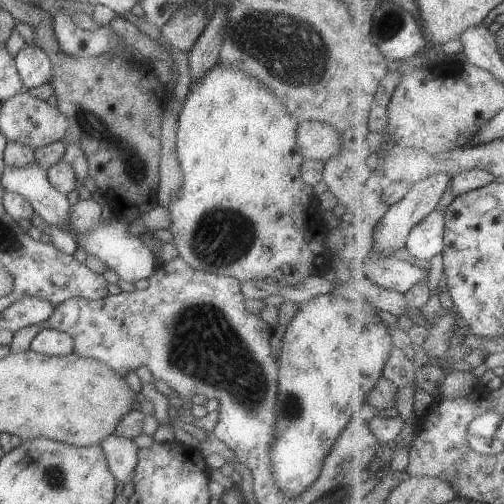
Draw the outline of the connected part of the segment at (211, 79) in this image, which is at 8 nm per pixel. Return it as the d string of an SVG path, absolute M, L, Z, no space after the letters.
M220 60L216 66L208 69L199 79L196 79L189 87L189 92L182 104L178 117L176 156L183 170L183 183L176 193L176 198L166 207L170 212L170 232L174 235L174 246L178 249L179 256L192 268L217 275L237 278L242 281L257 281L271 278L284 287L301 285L312 274L318 274L318 264L326 264L330 254L326 254L326 239L328 231L323 224L322 217L318 212L317 194L314 189L307 185L301 175L303 156L297 149L298 122L283 105L282 101L274 98L262 82L256 78L250 78L250 74L242 74L240 70L234 70L234 66L222 66Z

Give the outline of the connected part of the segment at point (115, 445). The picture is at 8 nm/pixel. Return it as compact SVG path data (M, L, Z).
M110 435L100 446L104 449L109 469L122 484L132 483L138 464L138 446L133 439Z

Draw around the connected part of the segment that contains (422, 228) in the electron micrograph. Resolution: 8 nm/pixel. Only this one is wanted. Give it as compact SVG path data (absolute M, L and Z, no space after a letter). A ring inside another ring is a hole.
M438 208L416 225L406 246L412 257L430 261L434 256L444 252L446 215L447 210L441 211Z

